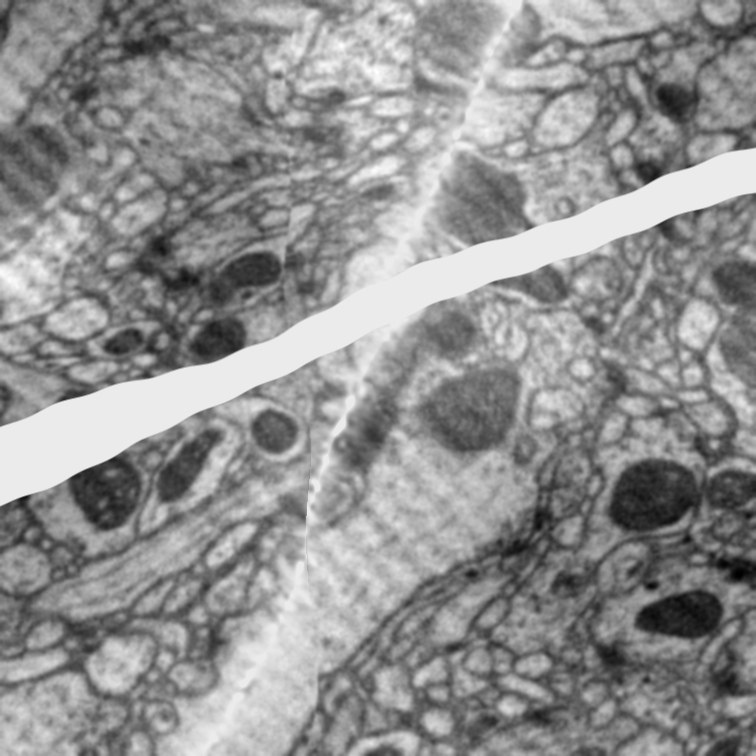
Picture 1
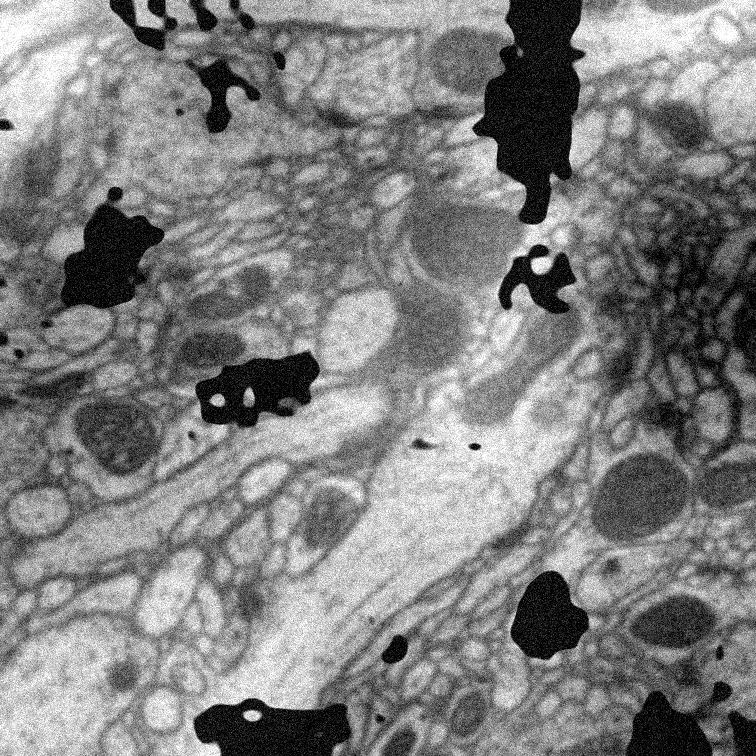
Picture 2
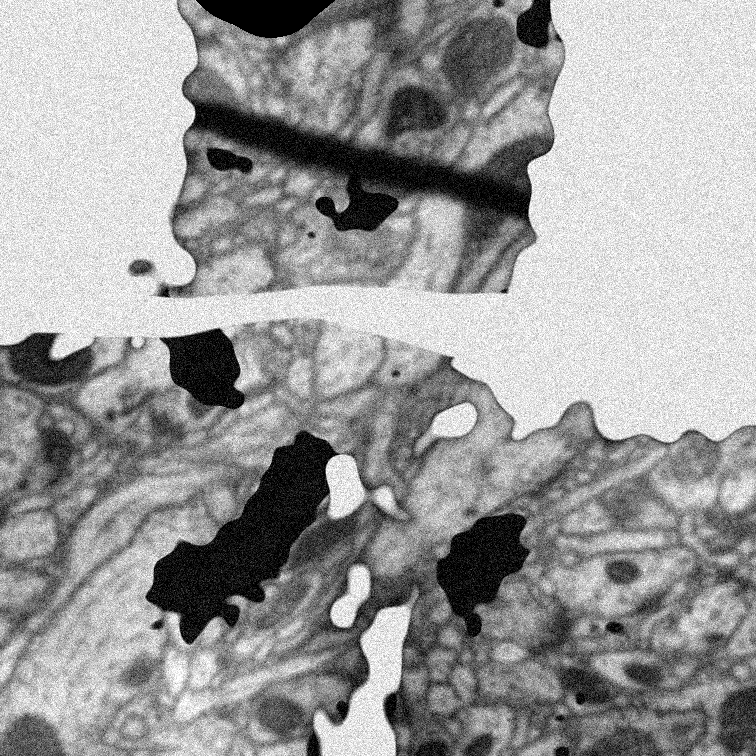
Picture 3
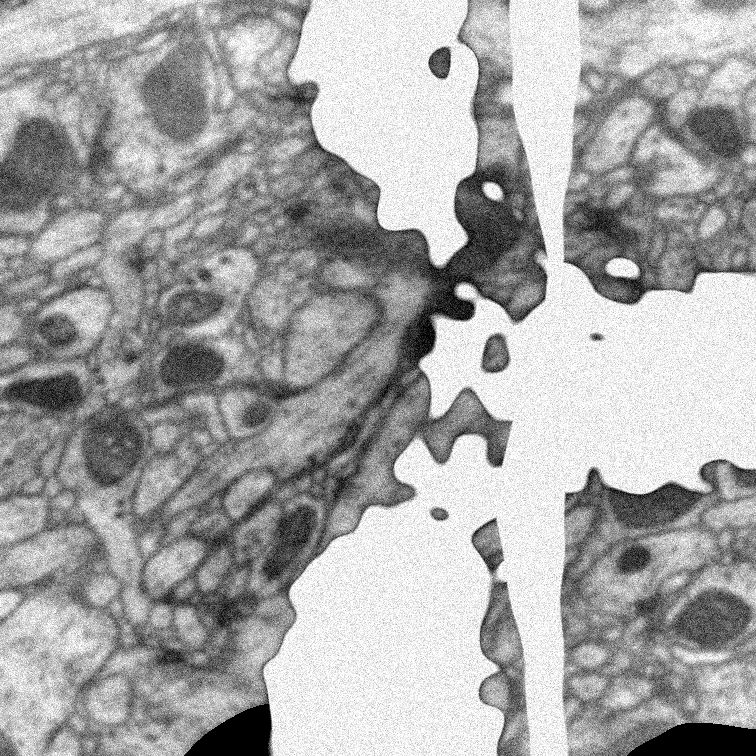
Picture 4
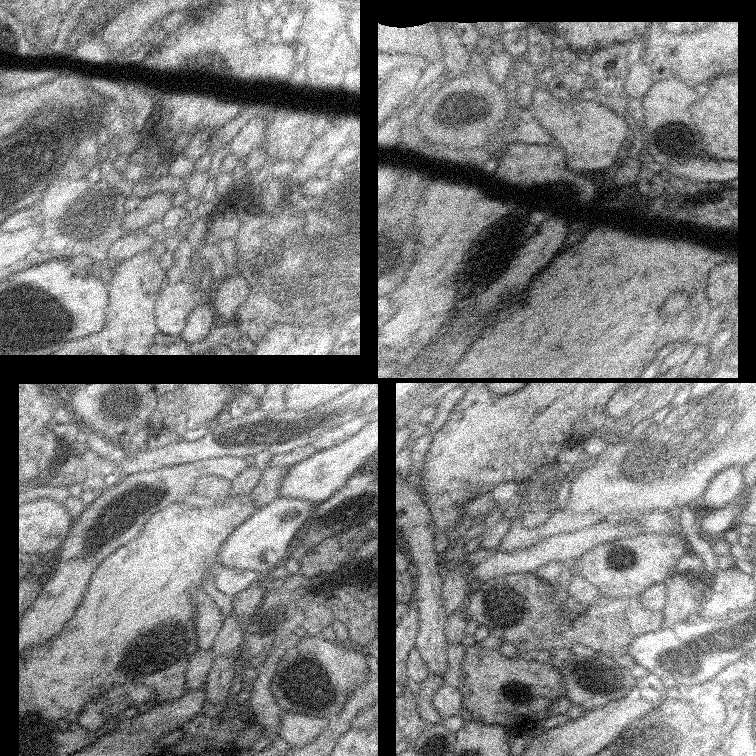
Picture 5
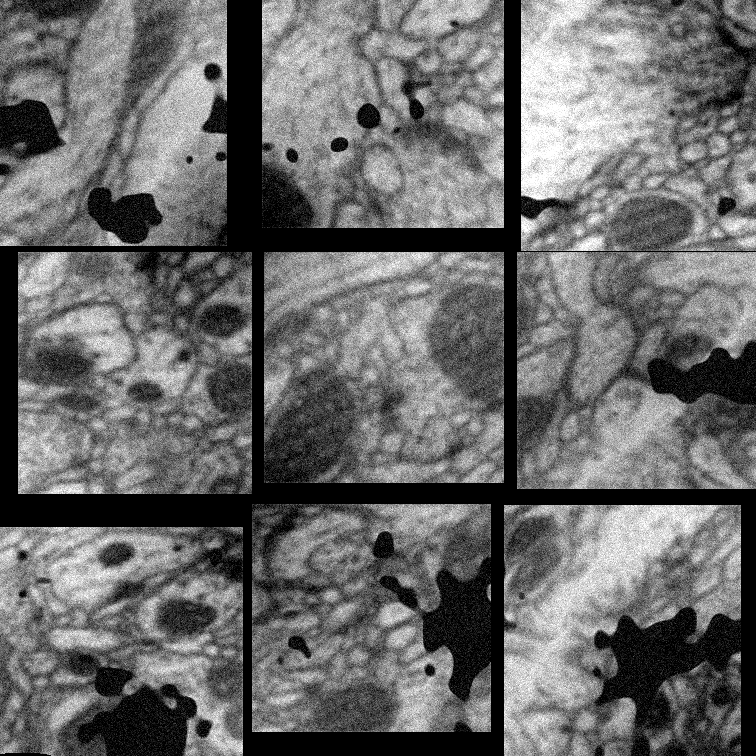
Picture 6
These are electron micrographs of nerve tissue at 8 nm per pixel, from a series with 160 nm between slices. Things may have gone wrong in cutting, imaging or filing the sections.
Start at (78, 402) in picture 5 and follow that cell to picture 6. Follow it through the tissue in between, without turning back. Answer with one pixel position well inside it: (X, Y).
(166, 356)

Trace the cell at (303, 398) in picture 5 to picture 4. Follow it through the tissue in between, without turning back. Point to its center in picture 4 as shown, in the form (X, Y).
(322, 331)

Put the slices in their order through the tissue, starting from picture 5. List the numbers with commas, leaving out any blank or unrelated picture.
5, 3, 6, 4, 2, 1

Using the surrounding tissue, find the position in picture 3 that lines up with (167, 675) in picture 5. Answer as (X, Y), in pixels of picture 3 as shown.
(150, 692)

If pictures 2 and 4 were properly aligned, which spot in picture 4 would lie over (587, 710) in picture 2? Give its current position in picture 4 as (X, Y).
(617, 714)

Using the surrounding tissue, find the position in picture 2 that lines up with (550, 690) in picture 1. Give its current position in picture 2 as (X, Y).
(540, 683)

